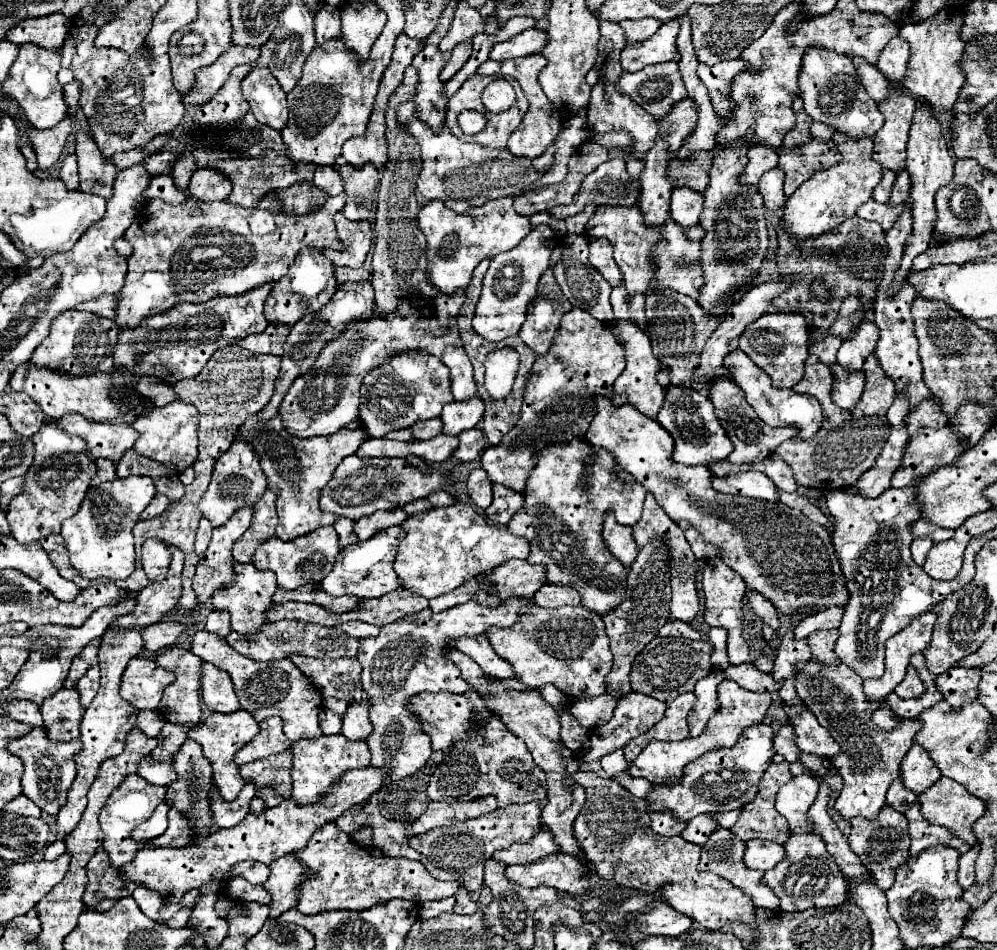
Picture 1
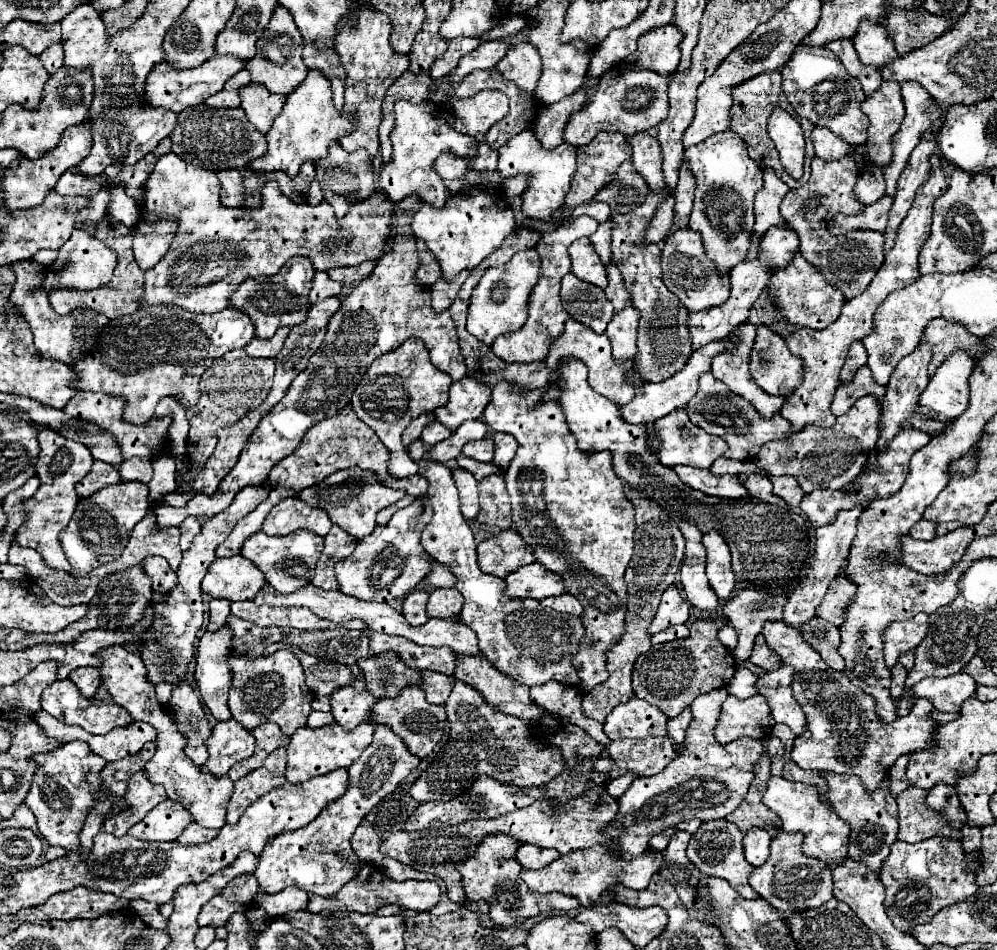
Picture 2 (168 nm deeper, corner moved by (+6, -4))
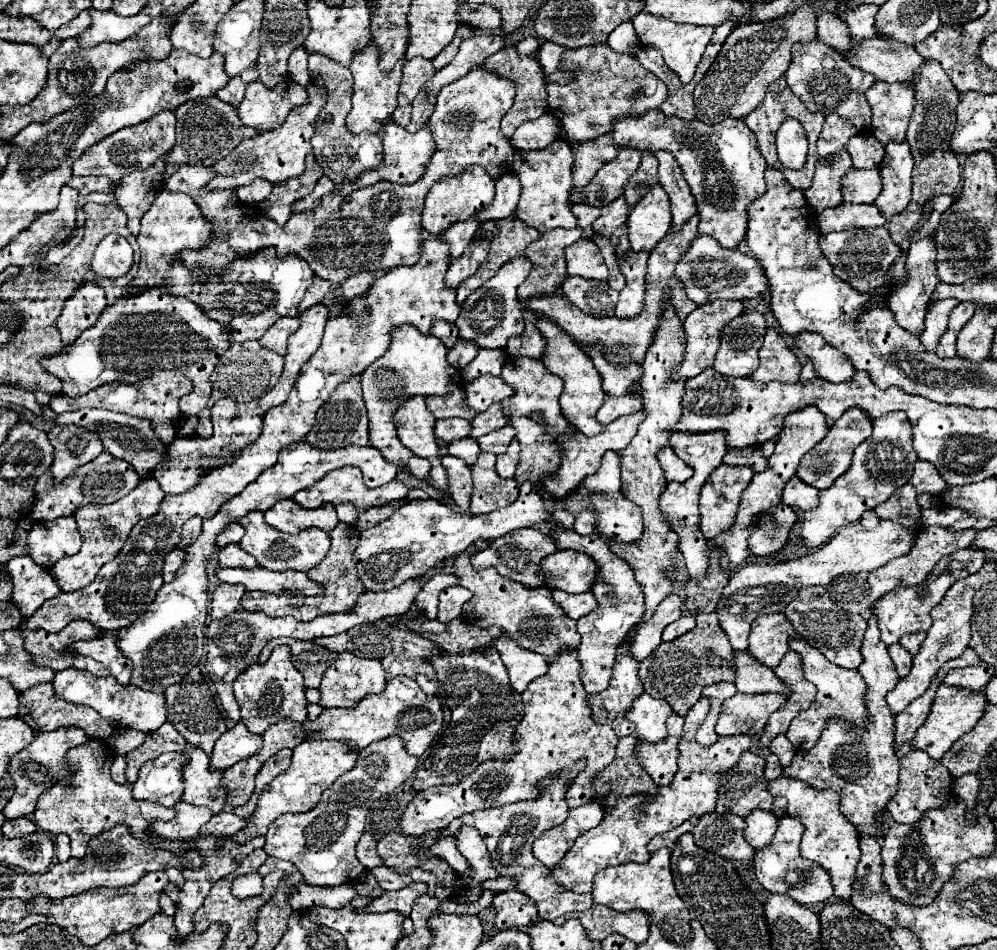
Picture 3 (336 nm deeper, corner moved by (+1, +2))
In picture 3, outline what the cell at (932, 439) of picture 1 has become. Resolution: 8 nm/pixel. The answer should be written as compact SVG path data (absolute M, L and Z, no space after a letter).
M903 413L873 419L873 433L855 447L851 467L829 489L819 491L819 507L805 513L801 523L801 539L805 547L825 545L841 527L859 521L865 511L887 501L895 489L911 479L917 461L911 445L911 431L911 423Z

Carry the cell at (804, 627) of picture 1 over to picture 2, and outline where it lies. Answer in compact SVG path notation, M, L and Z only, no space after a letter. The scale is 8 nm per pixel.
M836 577L824 595L824 601L818 605L818 617L824 621L830 621L832 625L840 627L844 623L844 609L852 601L852 595L856 593L856 585L848 581L846 577Z

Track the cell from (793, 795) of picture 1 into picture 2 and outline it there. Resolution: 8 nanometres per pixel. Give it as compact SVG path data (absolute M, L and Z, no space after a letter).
M770 777L768 789L762 797L762 801L782 819L782 827L786 833L804 833L804 853L808 857L816 857L824 861L826 865L838 863L840 859L848 857L848 837L850 827L838 819L834 811L830 811L826 805L820 803L818 789L814 785L804 785L796 781L788 781L784 777Z

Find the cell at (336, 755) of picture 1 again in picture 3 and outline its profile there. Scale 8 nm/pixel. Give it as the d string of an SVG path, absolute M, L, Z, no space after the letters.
M395 677L387 681L387 687L379 695L365 695L361 703L351 709L323 709L317 721L305 721L305 737L311 739L343 739L355 743L359 749L369 743L383 741L387 737L401 737L407 753L421 757L425 749L431 745L433 737L439 733L443 725L443 709L437 695L427 695L421 687L407 679Z

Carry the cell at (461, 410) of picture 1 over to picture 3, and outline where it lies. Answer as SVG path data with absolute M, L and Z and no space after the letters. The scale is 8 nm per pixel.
M483 375L473 383L465 383L463 387L467 391L467 399L465 399L467 407L475 411L485 411L491 403L503 401L515 393L511 385L507 385L501 377L493 377L493 375Z

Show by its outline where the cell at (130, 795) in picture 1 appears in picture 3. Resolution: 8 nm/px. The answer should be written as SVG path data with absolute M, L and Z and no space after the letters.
M175 751L147 761L139 771L139 779L133 783L133 797L173 807L183 795L183 763L187 763L187 753Z

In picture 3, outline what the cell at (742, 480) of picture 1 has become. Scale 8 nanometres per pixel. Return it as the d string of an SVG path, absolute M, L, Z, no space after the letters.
M663 447L663 451L659 451L659 463L665 471L665 479L667 481L687 481L691 477L691 467L687 467L677 455L675 451L671 451L671 447Z

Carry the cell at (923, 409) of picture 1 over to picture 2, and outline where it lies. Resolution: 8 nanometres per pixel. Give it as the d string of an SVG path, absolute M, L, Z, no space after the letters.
M964 351L950 355L920 395L918 407L930 409L928 417L942 423L962 415L968 405L968 377L972 369L974 361Z

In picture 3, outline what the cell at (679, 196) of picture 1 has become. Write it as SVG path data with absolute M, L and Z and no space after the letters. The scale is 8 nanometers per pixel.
M655 185L631 209L627 217L627 237L633 251L651 251L671 227L669 197L661 185Z

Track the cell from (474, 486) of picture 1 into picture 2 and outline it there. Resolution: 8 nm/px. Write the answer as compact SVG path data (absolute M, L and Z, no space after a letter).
M454 469L452 477L460 491L460 509L466 519L478 517L478 481L466 469Z

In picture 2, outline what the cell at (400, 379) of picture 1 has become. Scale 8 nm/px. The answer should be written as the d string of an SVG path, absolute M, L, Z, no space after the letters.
M406 339L404 345L398 349L378 357L368 371L362 375L354 395L352 395L352 409L354 413L378 435L378 439L390 449L394 459L390 459L390 475L394 477L408 477L418 473L418 463L406 453L402 445L402 431L410 421L420 417L422 413L430 413L436 407L446 405L448 401L448 389L452 379L436 369L430 363L428 349L422 345L420 339Z

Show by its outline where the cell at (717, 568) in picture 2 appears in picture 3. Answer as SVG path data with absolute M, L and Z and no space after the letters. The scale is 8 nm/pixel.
M725 463L709 475L701 489L699 503L701 531L707 539L727 533L733 527L739 497L751 483L751 477L751 467L733 467Z

